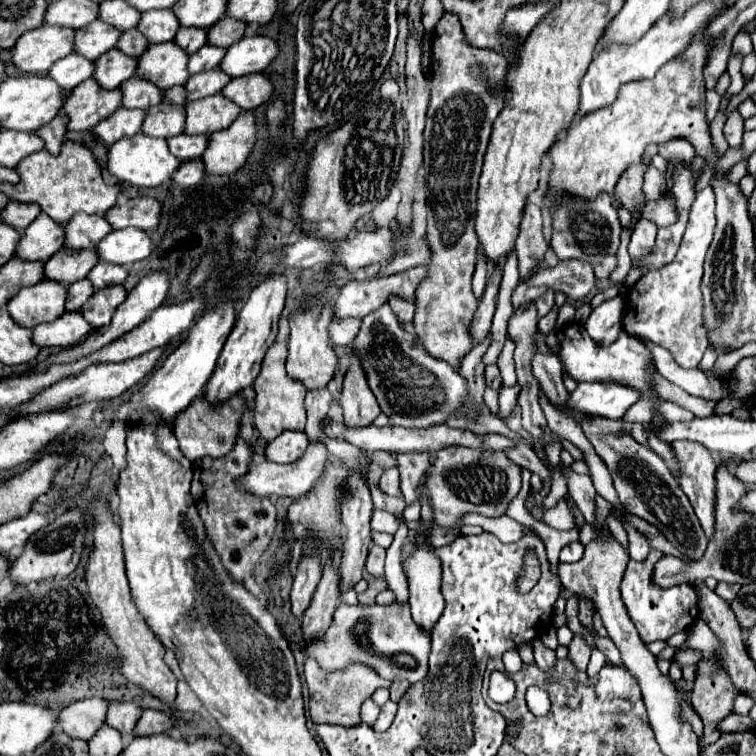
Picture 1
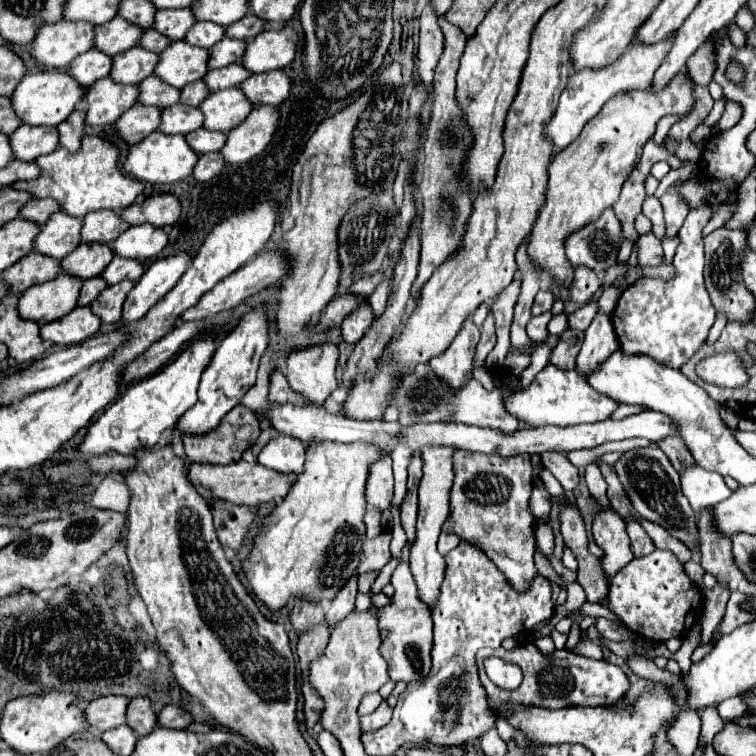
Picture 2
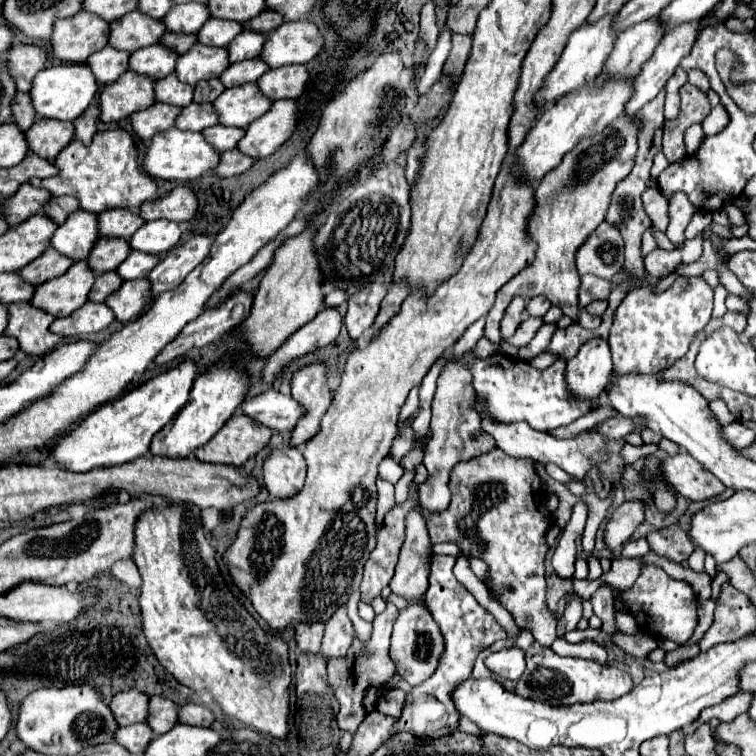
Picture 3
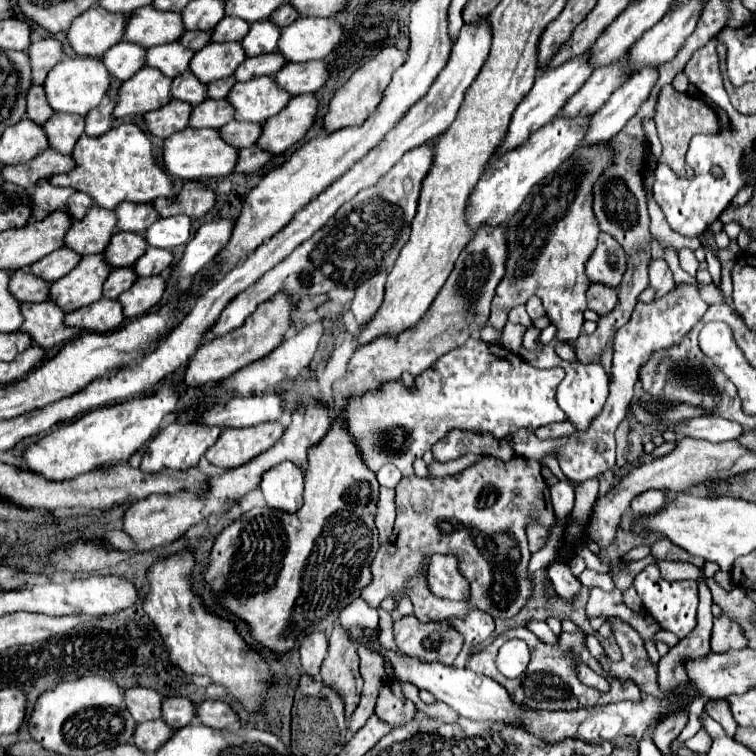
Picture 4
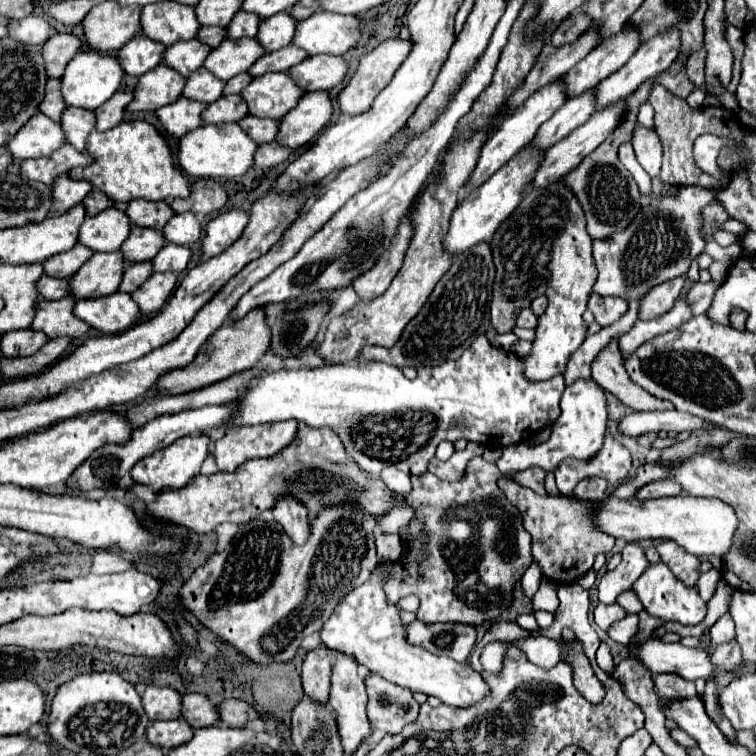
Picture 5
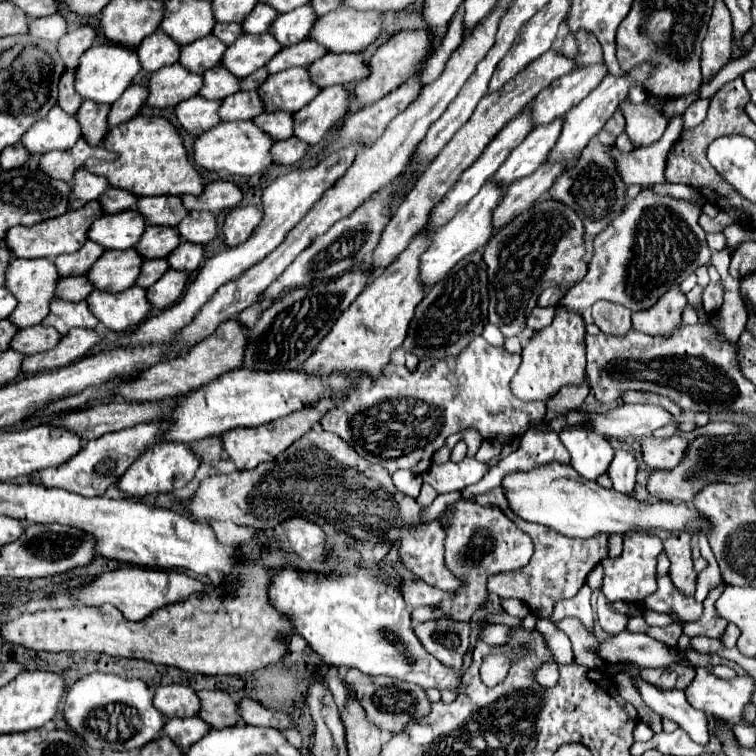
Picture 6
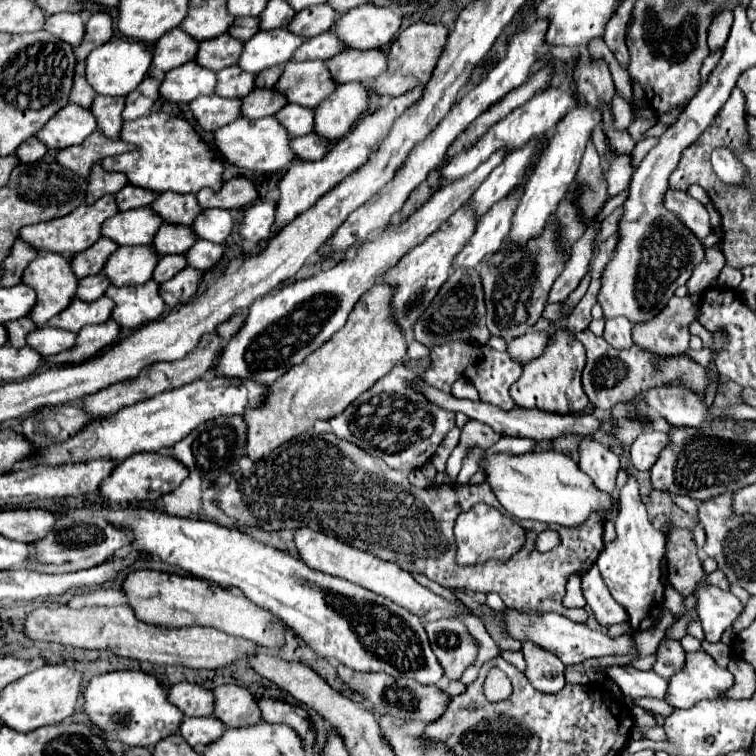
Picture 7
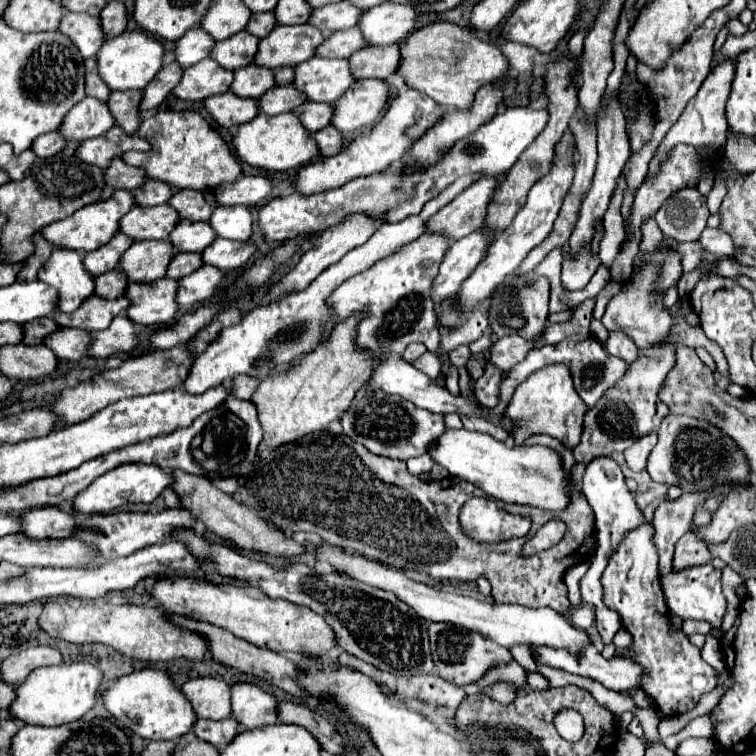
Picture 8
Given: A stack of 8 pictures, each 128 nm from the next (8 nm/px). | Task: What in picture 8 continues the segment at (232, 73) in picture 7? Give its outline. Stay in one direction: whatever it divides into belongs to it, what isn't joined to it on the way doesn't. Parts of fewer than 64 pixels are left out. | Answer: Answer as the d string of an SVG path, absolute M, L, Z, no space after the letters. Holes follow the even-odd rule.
M252 64L240 70L234 70L236 80L232 82L232 92L240 94L242 98L260 98L264 96L270 88L276 86L274 82L274 70Z

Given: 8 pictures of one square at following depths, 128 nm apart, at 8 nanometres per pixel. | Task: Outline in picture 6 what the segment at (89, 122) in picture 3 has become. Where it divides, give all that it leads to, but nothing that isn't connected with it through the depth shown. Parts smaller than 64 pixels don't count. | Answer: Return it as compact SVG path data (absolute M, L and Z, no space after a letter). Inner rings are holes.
M132 84L114 104L112 104L112 114L108 116L108 122L110 126L118 126L122 122L128 122L130 118L134 118L142 106L146 104L146 98L148 98L148 88L146 86L136 86Z

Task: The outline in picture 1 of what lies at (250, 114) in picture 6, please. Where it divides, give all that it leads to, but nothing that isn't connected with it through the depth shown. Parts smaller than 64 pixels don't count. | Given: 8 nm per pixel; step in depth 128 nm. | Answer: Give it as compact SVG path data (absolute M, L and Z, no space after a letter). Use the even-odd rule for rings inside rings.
M162 102L160 106L152 106L148 110L142 132L146 136L168 139L184 132L184 124L186 108Z

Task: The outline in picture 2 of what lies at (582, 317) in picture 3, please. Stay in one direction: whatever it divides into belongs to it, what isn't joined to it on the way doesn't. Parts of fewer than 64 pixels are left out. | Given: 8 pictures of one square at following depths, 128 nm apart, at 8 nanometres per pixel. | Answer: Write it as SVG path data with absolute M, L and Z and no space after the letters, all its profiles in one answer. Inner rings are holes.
M614 286L604 288L602 296L598 298L598 312L602 312L602 314L610 314L610 312L614 310L616 302L618 302L618 296L620 296L620 292L614 290Z

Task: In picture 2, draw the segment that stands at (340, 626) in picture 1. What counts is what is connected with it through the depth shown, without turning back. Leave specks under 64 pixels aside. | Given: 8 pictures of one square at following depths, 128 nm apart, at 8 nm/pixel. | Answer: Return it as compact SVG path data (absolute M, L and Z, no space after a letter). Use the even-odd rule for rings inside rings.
M392 506L390 511L394 523L392 528L394 538L392 538L392 544L390 544L390 554L392 554L392 558L398 558L398 566L392 572L392 578L390 578L390 584L396 588L394 590L394 600L392 600L390 606L380 610L380 634L384 634L382 650L384 650L384 658L388 662L388 668L390 668L390 678L394 682L410 684L414 680L422 680L430 672L430 666L432 666L432 660L430 660L432 616L430 616L428 606L418 598L418 588L416 588L416 582L412 578L408 562L400 560L400 552L406 544L404 530L400 526L400 509Z

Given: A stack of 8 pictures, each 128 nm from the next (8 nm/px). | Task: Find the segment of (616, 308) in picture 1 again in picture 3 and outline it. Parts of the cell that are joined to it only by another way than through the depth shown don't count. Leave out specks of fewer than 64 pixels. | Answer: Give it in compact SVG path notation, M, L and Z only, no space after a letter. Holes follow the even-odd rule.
M588 340L580 352L566 362L566 388L576 400L598 400L612 374L608 342Z

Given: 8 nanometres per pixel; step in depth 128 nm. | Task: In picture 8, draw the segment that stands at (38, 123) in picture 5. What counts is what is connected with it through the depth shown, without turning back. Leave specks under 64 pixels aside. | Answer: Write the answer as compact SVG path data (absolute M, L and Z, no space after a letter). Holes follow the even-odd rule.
M84 98L84 102L78 102L72 112L66 114L60 132L66 140L88 140L102 136L114 126L114 116L106 102L96 98Z

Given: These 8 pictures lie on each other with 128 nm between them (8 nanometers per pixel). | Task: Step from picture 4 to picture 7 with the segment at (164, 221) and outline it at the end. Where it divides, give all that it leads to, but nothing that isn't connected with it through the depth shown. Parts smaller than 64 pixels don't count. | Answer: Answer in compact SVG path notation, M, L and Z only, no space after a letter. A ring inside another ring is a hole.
M210 208L210 210L204 210L200 216L196 216L196 222L192 224L192 228L204 240L224 242L234 228L234 218L228 210Z

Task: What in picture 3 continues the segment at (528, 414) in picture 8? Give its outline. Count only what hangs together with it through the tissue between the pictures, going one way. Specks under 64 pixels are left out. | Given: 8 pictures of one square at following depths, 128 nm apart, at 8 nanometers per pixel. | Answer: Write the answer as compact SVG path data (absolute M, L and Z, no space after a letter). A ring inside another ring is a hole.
M616 118L608 130L602 130L600 134L586 138L572 150L572 154L566 154L552 170L552 174L546 174L534 192L534 212L528 220L526 232L528 238L536 242L536 258L534 262L526 264L510 282L506 282L498 294L492 310L486 316L484 336L500 344L500 320L504 316L504 310L508 304L516 298L532 298L538 294L544 294L552 306L558 306L564 316L578 320L578 288L580 288L580 276L576 270L576 252L586 242L586 238L598 228L600 222L604 222L604 210L608 210L608 198L616 186L616 182L624 180L632 170L632 158L636 154L636 126L632 126L630 118Z

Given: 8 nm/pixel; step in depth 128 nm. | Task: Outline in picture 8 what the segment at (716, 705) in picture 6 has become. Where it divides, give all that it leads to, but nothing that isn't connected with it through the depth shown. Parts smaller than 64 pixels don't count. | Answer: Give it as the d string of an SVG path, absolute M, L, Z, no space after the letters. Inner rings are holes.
M642 524L626 534L624 542L612 554L610 566L604 570L600 582L604 588L604 604L620 614L622 626L634 638L630 646L630 660L644 668L640 688L648 694L648 698L652 698L656 710L664 718L690 712L702 694L716 688L716 672L702 660L700 648L696 648L684 632L676 632L670 624L664 594L660 590L658 558L656 546L652 546L650 524Z

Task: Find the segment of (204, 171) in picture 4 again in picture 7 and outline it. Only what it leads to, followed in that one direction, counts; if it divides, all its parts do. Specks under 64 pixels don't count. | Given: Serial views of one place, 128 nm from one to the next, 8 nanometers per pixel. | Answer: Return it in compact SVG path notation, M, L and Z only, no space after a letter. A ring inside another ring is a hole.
M266 116L258 120L238 118L236 122L214 132L214 146L218 148L218 152L228 164L246 170L258 170L258 172L278 172L286 164L290 164L296 158L290 142L292 136L284 126L280 126L280 122L274 116Z

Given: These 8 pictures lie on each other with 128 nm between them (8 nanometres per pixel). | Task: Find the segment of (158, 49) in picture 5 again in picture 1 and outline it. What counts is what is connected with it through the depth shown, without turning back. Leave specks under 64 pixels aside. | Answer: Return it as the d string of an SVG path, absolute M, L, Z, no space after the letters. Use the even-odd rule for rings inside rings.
M70 54L68 58L62 58L60 62L56 62L56 66L52 66L50 78L54 78L66 92L70 92L80 82L92 78L94 70L96 66L92 60L84 58L82 54Z

